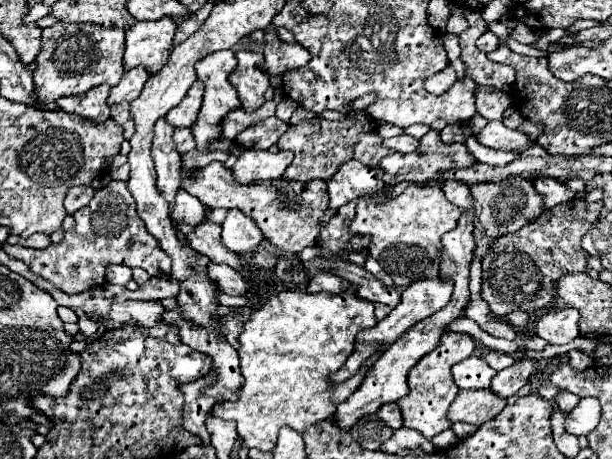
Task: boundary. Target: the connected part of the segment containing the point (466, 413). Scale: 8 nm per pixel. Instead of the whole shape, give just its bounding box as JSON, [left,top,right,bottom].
[448,389,506,425]

